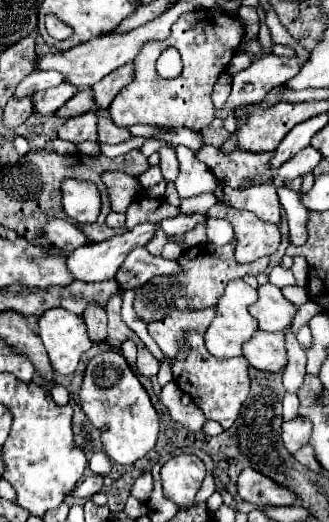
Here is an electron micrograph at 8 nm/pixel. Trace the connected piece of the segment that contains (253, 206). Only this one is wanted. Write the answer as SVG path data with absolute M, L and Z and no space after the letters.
M272 180L268 184L256 184L248 190L234 190L234 188L228 188L226 184L218 184L216 198L218 202L228 204L232 208L250 210L266 222L278 224L280 220L280 202Z

